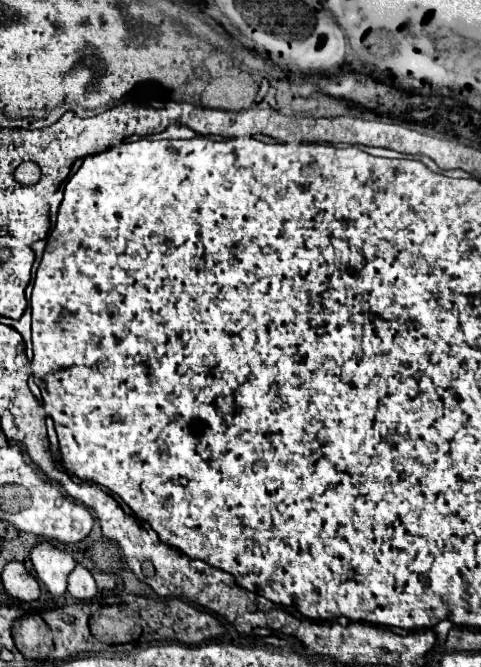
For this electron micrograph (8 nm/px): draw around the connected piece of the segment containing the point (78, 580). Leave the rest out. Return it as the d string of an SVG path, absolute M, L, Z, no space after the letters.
M78 565L72 571L72 575L68 577L68 593L78 601L92 601L96 597L96 583L86 567Z

